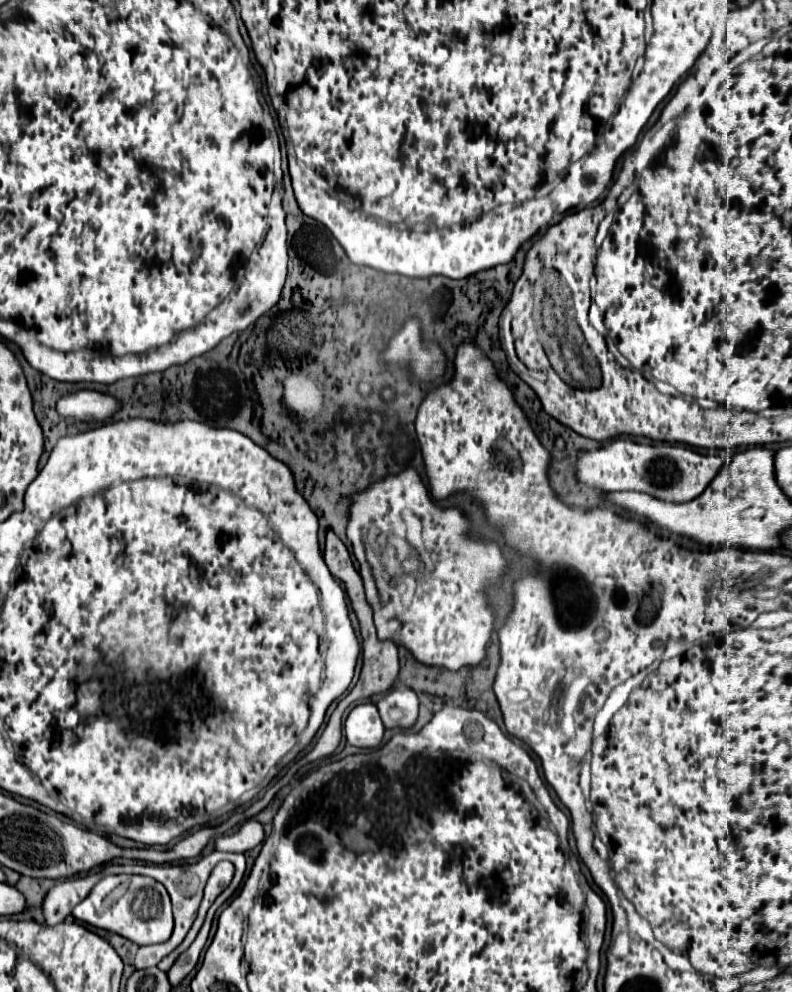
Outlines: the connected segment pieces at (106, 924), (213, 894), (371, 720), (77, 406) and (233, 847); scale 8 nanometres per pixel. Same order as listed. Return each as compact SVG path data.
M107 875L103 877L91 889L91 893L77 907L73 907L73 917L93 927L123 935L125 939L131 939L137 945L163 943L173 933L169 893L159 881L149 879L145 875Z
M229 861L217 863L215 869L211 871L211 877L209 877L207 885L205 885L205 895L203 895L203 901L201 901L201 907L199 907L199 915L197 915L197 919L195 919L197 927L203 925L207 909L209 909L211 903L217 899L217 895L225 889L225 885L229 885L231 879L233 879L233 863L229 863Z
M359 703L357 707L351 709L345 721L347 743L361 749L371 749L381 743L383 733L385 733L385 727L381 723L375 703Z
M81 389L59 397L55 409L61 417L73 417L79 421L105 421L117 411L119 403L113 397L107 397L99 391Z
M247 819L235 833L219 835L215 839L217 851L245 853L263 841L263 825L257 819Z

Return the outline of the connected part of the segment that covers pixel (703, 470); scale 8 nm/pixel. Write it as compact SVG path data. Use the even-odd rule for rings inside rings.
M617 437L605 447L583 449L577 455L575 479L601 491L641 491L667 503L685 503L699 497L719 473L725 459L721 455L701 455L689 447L665 443L637 443Z

